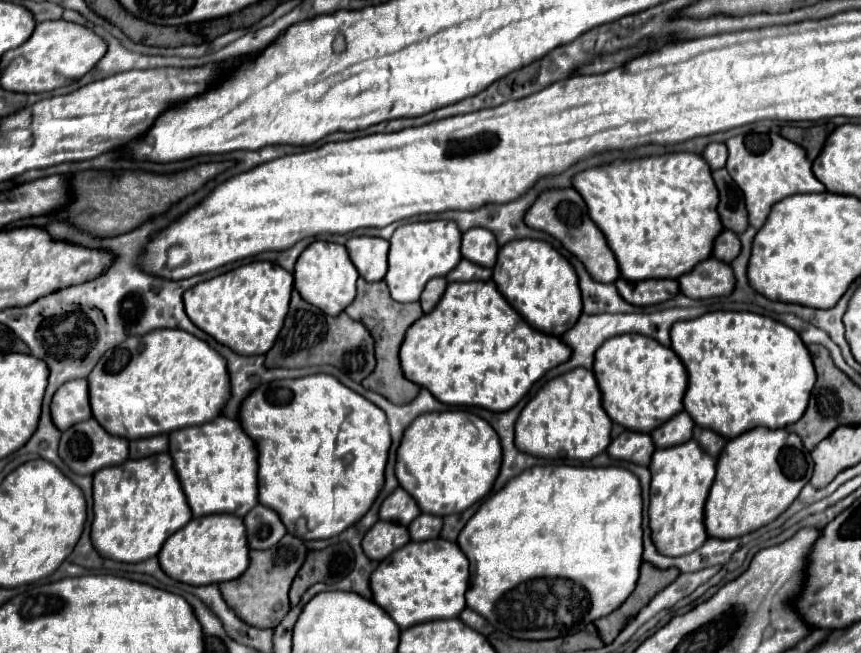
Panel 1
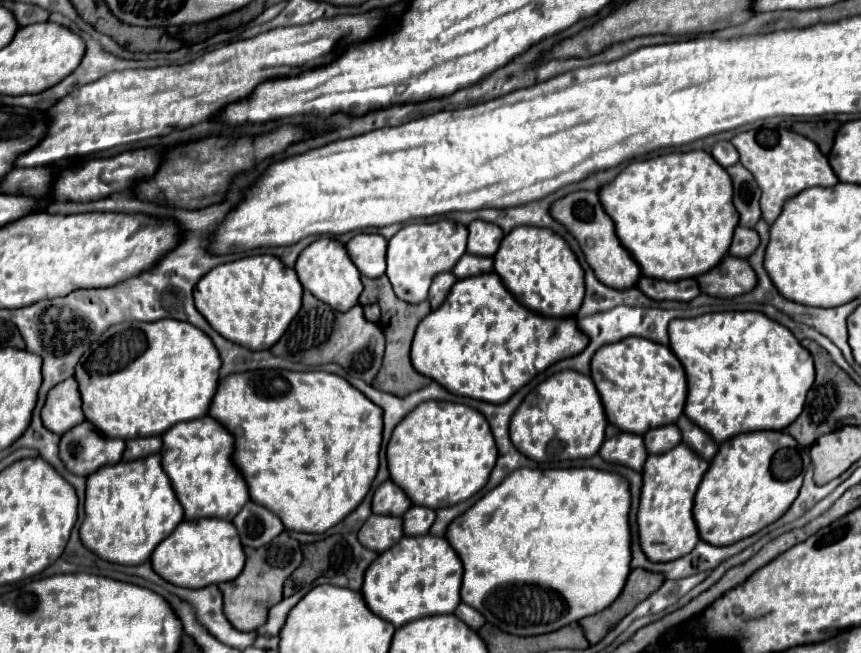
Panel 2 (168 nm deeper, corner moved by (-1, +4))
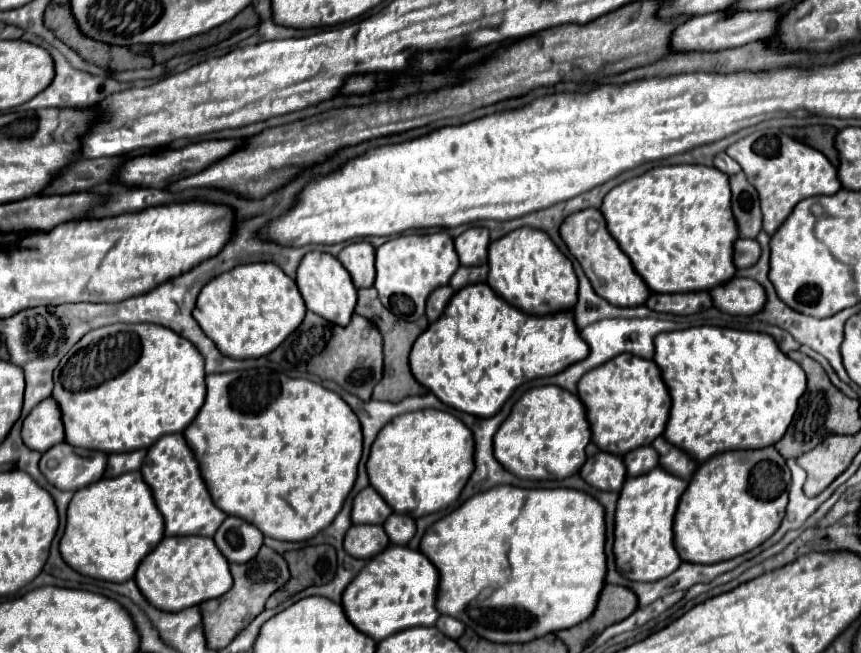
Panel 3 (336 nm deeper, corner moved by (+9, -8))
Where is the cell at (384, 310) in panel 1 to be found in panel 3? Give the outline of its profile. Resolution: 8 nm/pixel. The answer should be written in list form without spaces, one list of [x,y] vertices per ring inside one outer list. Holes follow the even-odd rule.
[[[365,288],[365,290],[359,290],[357,292],[359,296],[359,302],[355,306],[355,314],[367,318],[369,322],[373,322],[381,336],[383,336],[383,354],[385,354],[385,370],[383,370],[383,378],[381,382],[375,386],[373,390],[373,398],[375,400],[389,400],[389,402],[401,402],[405,396],[417,396],[417,394],[425,394],[427,388],[423,388],[411,374],[409,370],[409,350],[415,342],[415,338],[429,326],[427,318],[419,318],[415,324],[411,322],[403,322],[403,320],[397,320],[393,314],[389,314],[389,310],[383,308],[383,304],[379,302],[379,296],[377,296],[377,290],[375,288]]]

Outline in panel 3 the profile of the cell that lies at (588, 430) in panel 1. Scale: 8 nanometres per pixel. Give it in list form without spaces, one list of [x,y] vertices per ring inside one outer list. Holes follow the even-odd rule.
[[[537,386],[527,390],[513,406],[507,420],[493,436],[495,458],[519,478],[563,480],[585,464],[585,446],[591,442],[587,412],[577,394],[561,386]]]

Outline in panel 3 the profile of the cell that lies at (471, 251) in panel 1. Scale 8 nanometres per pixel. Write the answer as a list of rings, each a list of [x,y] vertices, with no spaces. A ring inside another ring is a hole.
[[[469,228],[455,238],[455,250],[459,254],[461,266],[487,264],[487,246],[489,246],[487,228]]]

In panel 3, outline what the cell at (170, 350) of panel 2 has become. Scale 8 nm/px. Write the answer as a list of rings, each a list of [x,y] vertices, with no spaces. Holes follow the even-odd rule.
[[[111,324],[111,326],[103,326],[103,328],[97,328],[97,330],[91,330],[89,334],[85,334],[81,338],[81,342],[77,342],[77,346],[73,346],[71,352],[73,354],[71,354],[67,366],[55,378],[55,388],[53,388],[53,394],[51,394],[61,406],[63,424],[65,424],[65,442],[69,442],[71,446],[79,446],[79,448],[87,448],[87,450],[101,450],[105,454],[149,448],[163,434],[183,432],[193,422],[193,418],[197,416],[199,408],[203,406],[203,400],[205,400],[205,360],[203,360],[199,350],[189,340],[181,338],[179,334],[175,334],[169,328],[153,326],[153,324]]]

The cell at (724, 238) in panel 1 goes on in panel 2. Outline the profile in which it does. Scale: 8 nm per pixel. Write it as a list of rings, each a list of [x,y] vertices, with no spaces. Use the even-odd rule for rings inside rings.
[[[737,226],[729,254],[737,258],[749,258],[757,250],[757,246],[759,246],[759,234],[753,228]]]

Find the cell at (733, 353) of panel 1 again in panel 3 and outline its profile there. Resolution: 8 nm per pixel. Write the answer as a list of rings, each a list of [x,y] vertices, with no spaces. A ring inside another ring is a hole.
[[[695,326],[687,330],[661,332],[655,338],[655,364],[661,368],[661,376],[673,398],[671,416],[665,428],[665,438],[681,450],[693,454],[697,462],[709,460],[713,454],[725,450],[749,450],[773,446],[783,438],[797,402],[807,388],[805,370],[785,356],[769,334],[745,332],[717,326]]]

